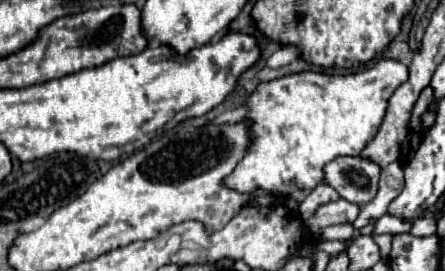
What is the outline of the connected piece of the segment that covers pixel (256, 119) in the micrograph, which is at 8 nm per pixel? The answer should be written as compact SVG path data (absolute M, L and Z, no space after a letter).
M379 59L369 69L347 75L303 71L297 75L287 75L283 79L261 83L257 91L247 99L247 117L253 119L253 145L249 147L245 159L237 165L237 169L225 179L225 185L241 193L253 193L257 187L261 187L281 197L303 201L323 181L325 163L341 155L359 155L365 149L365 145L375 137L381 127L389 97L401 83L407 81L407 77L407 65L395 59Z

